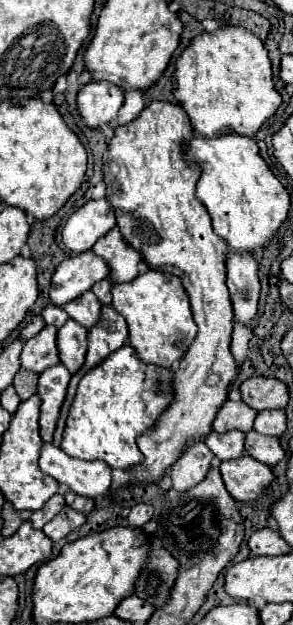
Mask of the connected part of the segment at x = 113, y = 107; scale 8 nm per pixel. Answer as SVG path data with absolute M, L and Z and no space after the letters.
M89 82L77 94L77 110L85 126L93 130L101 130L103 124L109 124L121 104L123 104L123 90L111 86L111 82Z

